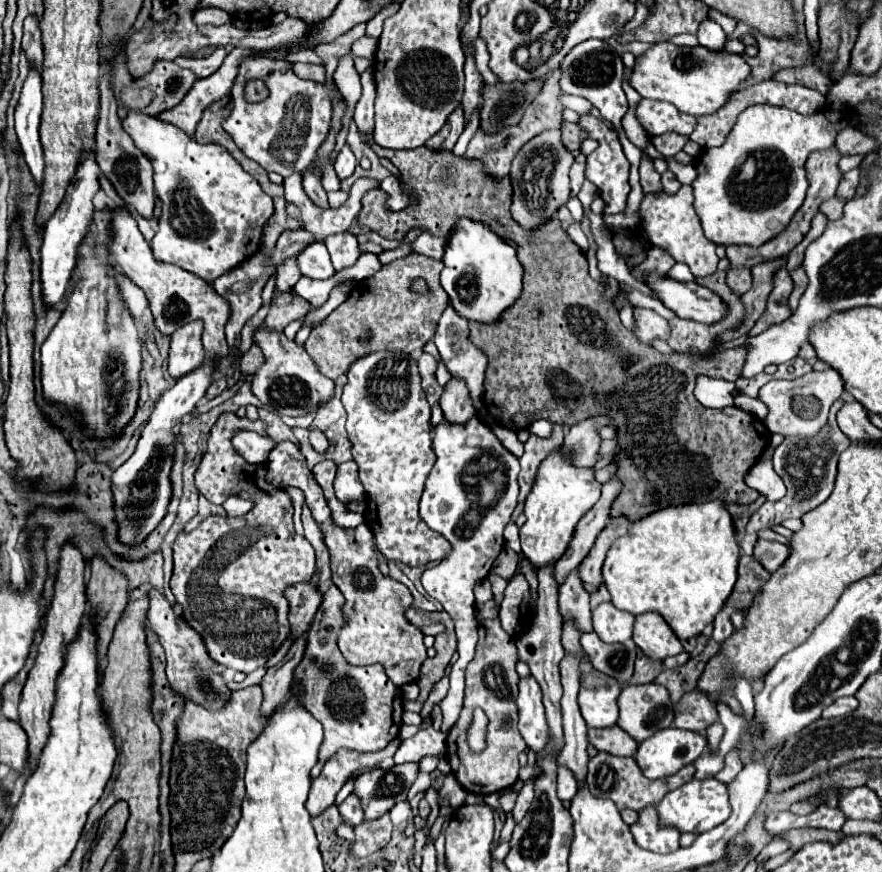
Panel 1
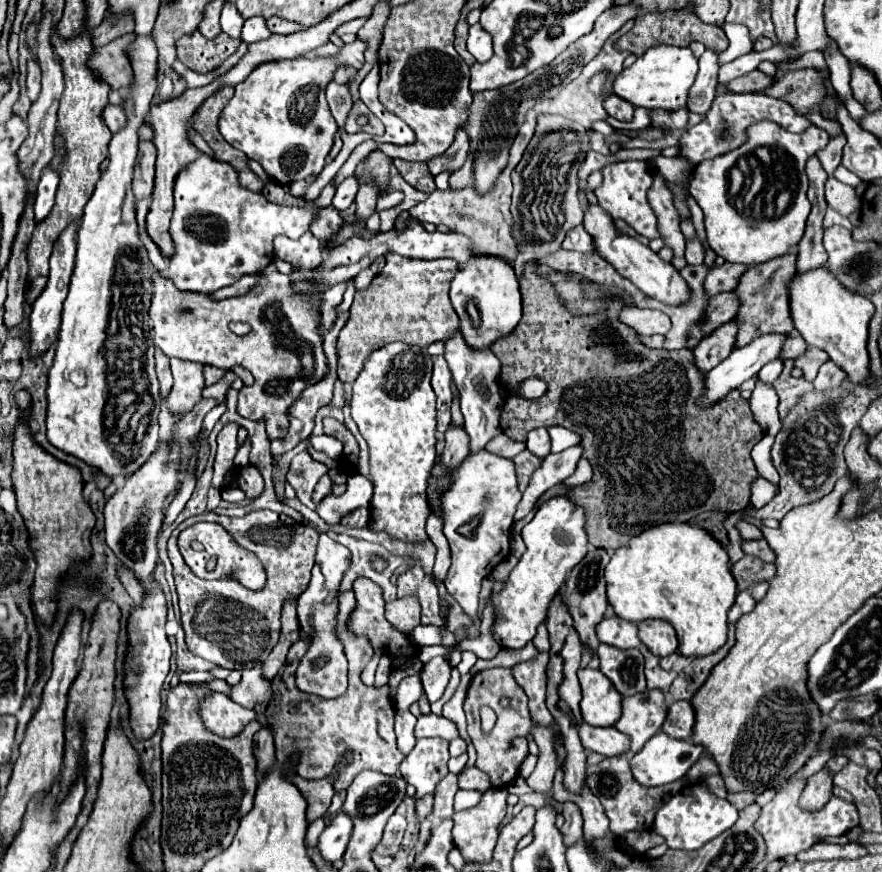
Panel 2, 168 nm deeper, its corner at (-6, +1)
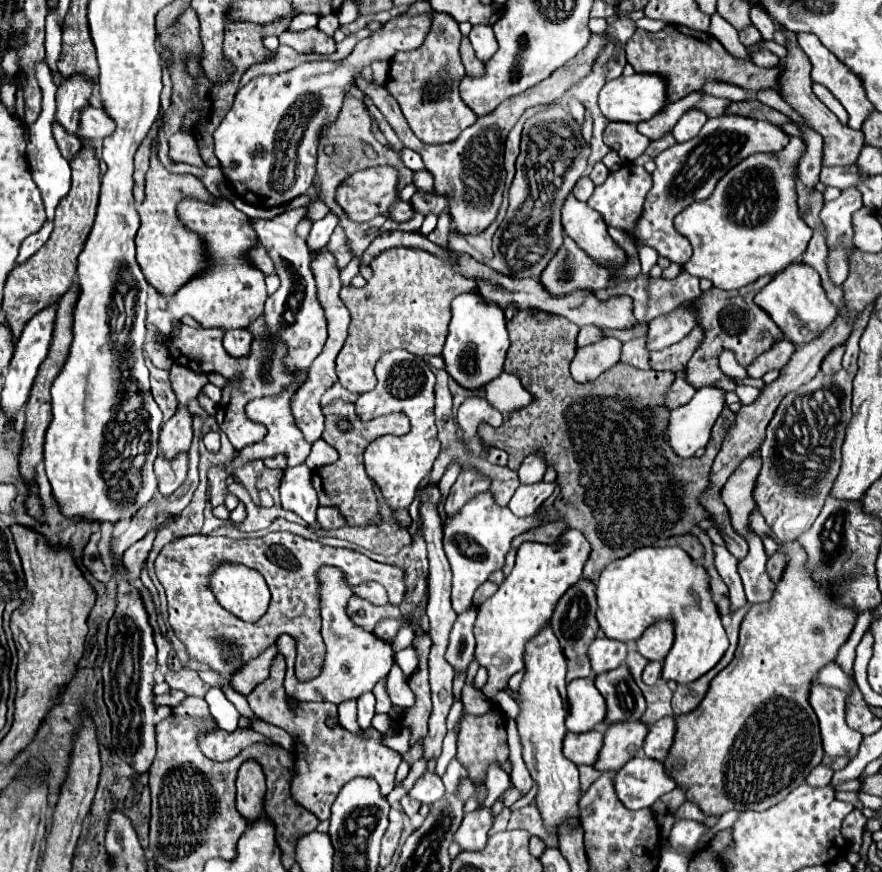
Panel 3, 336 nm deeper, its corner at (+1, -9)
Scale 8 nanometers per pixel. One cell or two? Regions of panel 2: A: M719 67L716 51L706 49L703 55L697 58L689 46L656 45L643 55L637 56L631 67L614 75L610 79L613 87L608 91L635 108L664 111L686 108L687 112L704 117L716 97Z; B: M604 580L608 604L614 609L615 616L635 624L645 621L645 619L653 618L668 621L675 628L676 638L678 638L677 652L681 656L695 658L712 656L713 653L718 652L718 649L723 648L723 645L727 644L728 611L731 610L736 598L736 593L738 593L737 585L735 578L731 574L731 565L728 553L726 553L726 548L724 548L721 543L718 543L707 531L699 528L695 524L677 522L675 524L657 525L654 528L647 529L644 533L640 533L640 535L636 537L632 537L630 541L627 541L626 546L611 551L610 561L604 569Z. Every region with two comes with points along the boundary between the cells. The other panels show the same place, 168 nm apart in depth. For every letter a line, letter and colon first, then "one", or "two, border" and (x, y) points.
A: two, border (698, 58), (697, 71), (688, 89), (686, 107)
B: one

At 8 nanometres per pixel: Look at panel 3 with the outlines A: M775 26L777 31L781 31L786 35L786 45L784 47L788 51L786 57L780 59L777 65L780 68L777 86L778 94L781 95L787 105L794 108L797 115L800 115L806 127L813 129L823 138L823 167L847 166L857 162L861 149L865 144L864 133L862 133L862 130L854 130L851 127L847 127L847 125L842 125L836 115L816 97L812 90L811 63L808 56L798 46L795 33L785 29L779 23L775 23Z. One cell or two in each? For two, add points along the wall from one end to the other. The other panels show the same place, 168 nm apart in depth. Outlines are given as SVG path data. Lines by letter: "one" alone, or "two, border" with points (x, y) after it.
A: one

